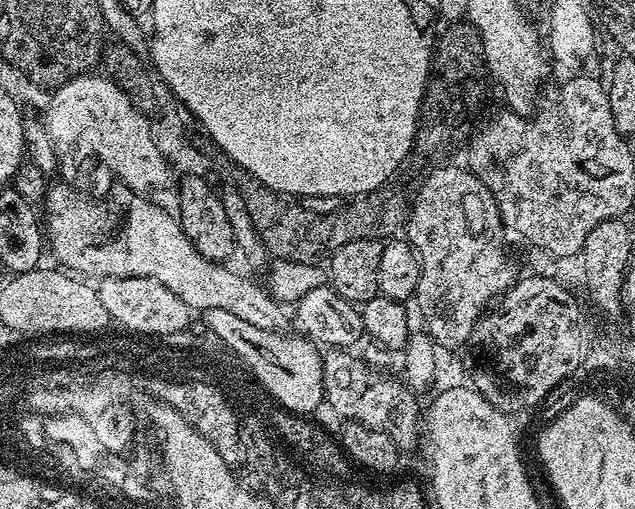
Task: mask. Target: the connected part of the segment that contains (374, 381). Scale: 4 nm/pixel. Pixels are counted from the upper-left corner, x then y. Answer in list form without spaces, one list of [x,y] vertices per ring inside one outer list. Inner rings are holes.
[[[331,348],[322,355],[323,359],[323,396],[326,405],[332,406],[343,420],[360,422],[369,429],[391,431],[391,396],[403,394],[406,381],[398,377],[386,378],[371,366],[366,366],[359,358],[346,349]]]

